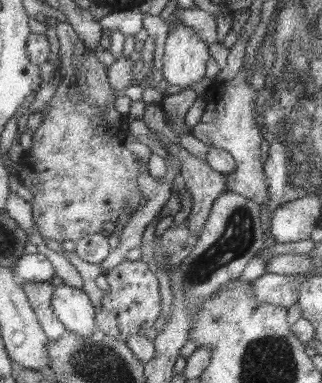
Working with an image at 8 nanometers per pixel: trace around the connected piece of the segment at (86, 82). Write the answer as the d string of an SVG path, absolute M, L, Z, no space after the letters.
M54 22L53 27L56 30L56 36L58 37L60 47L59 47L59 59L60 59L60 76L61 82L56 89L55 94L52 99L47 102L47 105L40 112L44 114L44 119L40 126L36 129L31 137L30 148L25 151L22 158L19 160L20 172L16 174L16 177L20 179L24 186L33 194L33 199L31 200L31 209L33 212L33 219L35 220L35 226L37 226L38 232L40 232L42 238L47 240L56 240L56 242L78 242L88 235L95 235L96 233L102 233L102 228L104 228L104 222L118 222L120 214L124 214L124 208L129 208L131 215L137 210L140 202L142 202L142 194L138 190L138 170L142 168L142 162L130 152L126 150L124 146L124 134L108 134L108 132L118 132L122 130L122 122L120 122L120 112L116 112L114 108L114 102L118 93L112 88L110 81L108 80L107 68L98 61L95 53L91 53L89 48L82 40L76 35L72 26L67 22Z

